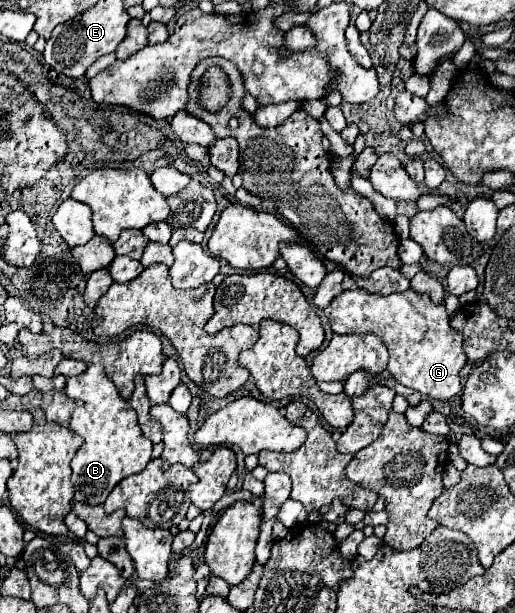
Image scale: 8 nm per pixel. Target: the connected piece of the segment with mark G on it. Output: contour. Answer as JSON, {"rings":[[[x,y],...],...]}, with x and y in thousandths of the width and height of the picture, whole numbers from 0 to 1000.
{"rings":[[[707,470],[668,473],[664,480],[656,480],[641,493],[641,532],[652,545],[680,545],[680,542],[695,542],[695,545],[699,542],[726,542],[726,545],[734,545],[757,571],[757,587],[753,587],[750,604],[757,607],[757,613],[769,623],[777,623],[792,633],[804,633],[816,643],[843,649],[843,653],[878,653],[893,643],[893,636],[897,636],[893,604],[905,594],[905,581],[897,574],[897,545],[874,535],[864,499],[843,496],[827,476],[812,480],[796,470],[796,473],[773,476],[773,480],[734,483],[734,480],[722,480]]]}

